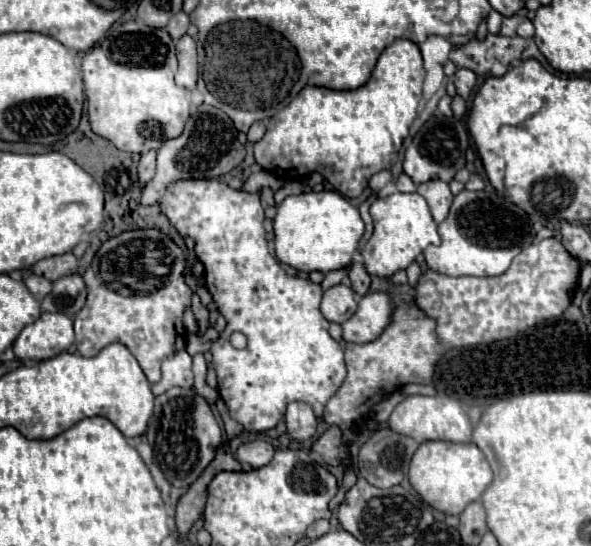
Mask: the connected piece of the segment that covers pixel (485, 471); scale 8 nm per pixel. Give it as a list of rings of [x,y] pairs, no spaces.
[[[423,442],[411,458],[409,482],[413,490],[435,510],[459,516],[469,502],[481,498],[485,488],[493,482],[491,466],[481,454],[481,450],[471,444],[453,444],[453,442]]]

